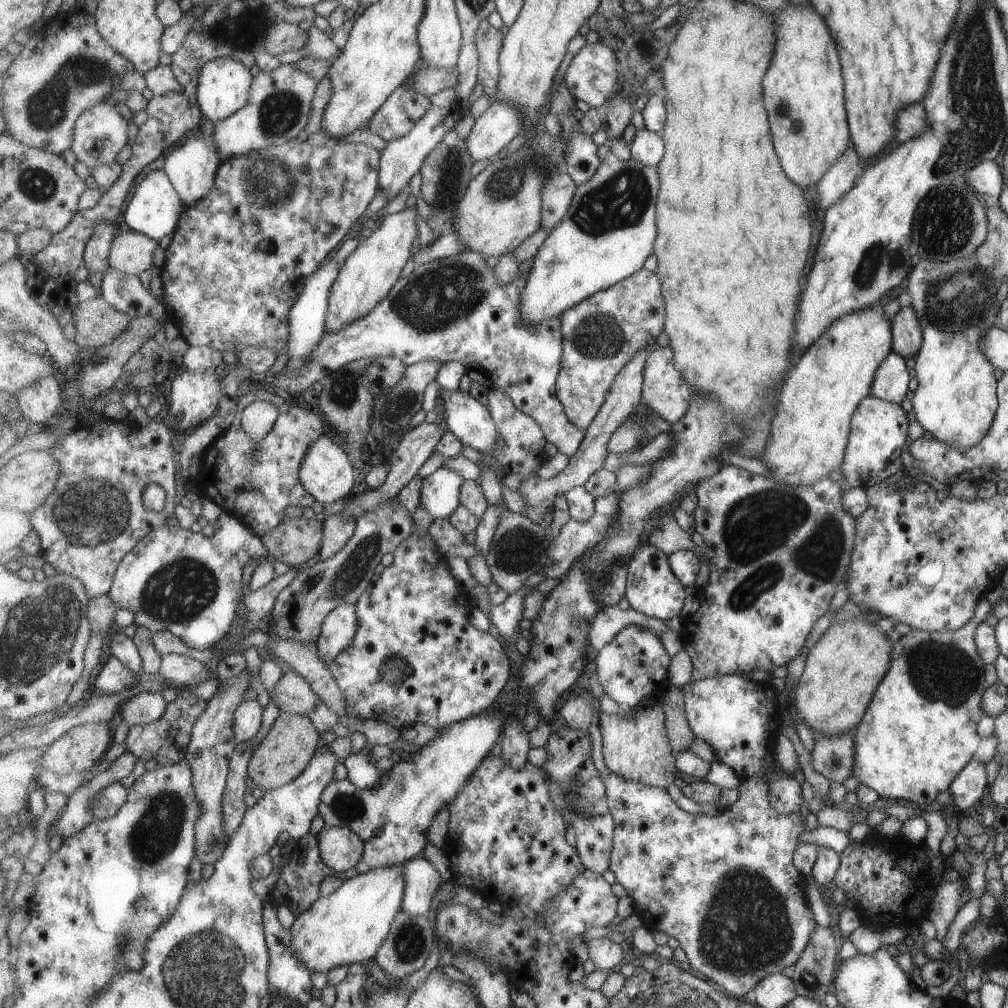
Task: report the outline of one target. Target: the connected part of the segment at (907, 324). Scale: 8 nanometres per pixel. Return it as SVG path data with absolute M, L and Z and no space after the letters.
M911 305L901 307L892 320L893 350L902 359L918 354L922 342L922 327Z

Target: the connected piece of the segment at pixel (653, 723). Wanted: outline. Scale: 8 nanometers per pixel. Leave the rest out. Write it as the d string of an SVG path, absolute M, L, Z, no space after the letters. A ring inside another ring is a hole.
M651 699L631 711L632 715L599 713L606 763L624 779L666 789L677 780L679 770L677 754L670 743L664 703Z

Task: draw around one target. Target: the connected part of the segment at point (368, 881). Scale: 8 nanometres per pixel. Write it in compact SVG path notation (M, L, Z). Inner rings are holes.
M404 865L380 868L347 879L334 893L317 898L314 906L295 918L290 929L298 956L317 973L375 959L402 910L405 894Z

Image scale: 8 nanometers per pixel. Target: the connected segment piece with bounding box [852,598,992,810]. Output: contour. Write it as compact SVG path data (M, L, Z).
M987 599L979 600L975 607L975 614L961 627L954 631L922 631L919 629L910 629L903 636L899 637L892 645L890 652L890 666L881 682L878 684L869 706L866 708L862 719L856 724L854 731L854 764L852 775L857 778L860 784L864 784L875 790L878 796L891 798L891 800L906 800L906 802L915 804L918 810L923 810L925 804L932 802L937 793L947 790L951 782L959 775L962 768L970 762L973 752L977 748L980 738L976 731L977 721L982 717L981 692L985 690L983 682L983 661L978 655L977 645L974 643L974 632L989 616L990 609Z

